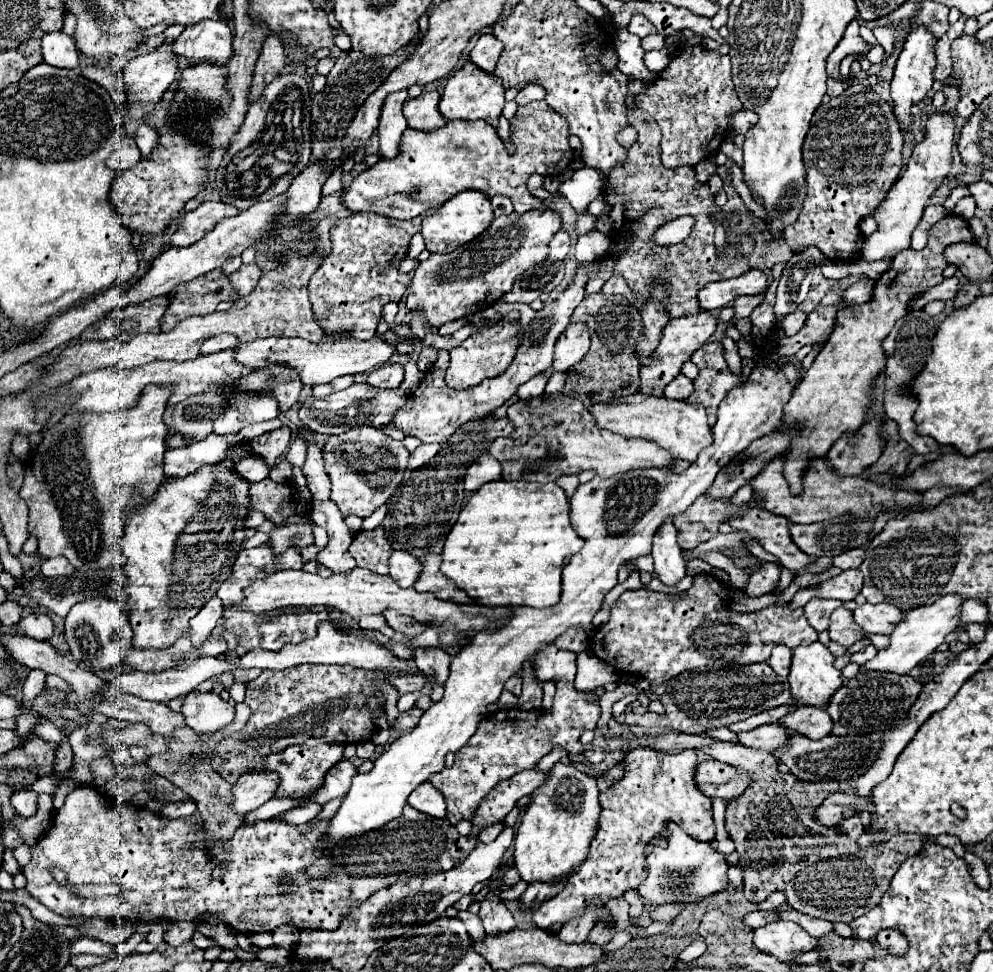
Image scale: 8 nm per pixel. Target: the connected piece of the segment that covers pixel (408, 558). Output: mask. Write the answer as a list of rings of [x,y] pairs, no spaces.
[[[397,550],[397,552],[391,554],[391,558],[389,558],[389,576],[397,584],[401,584],[403,588],[413,586],[415,580],[419,578],[419,572],[421,572],[421,564],[409,552]]]

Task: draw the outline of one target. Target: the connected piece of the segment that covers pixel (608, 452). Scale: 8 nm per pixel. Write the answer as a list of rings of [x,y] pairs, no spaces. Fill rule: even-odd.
[[[543,394],[533,400],[519,400],[509,406],[507,418],[515,424],[515,432],[507,438],[497,438],[489,448],[489,454],[503,466],[503,480],[555,482],[561,474],[579,474],[585,470],[595,470],[601,478],[611,478],[635,468],[663,468],[663,472],[669,472],[677,462],[675,456],[653,442],[599,430],[581,400],[567,394]]]

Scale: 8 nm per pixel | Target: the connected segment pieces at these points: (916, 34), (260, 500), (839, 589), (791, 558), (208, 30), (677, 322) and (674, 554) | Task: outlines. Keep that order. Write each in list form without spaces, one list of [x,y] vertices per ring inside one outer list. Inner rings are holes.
[[[923,26],[915,28],[909,32],[907,36],[907,42],[905,42],[905,48],[897,60],[897,66],[895,66],[895,76],[891,80],[891,96],[895,100],[895,116],[899,120],[901,126],[909,126],[911,124],[911,106],[913,104],[919,104],[923,98],[927,98],[927,92],[931,90],[933,86],[933,70],[937,66],[937,60],[935,60],[935,42],[937,38]]]
[[[265,478],[261,482],[249,484],[249,500],[251,510],[259,510],[265,514],[267,520],[271,520],[277,528],[281,526],[301,526],[301,524],[313,524],[311,510],[303,512],[303,498],[299,496],[297,486],[291,482],[277,484],[271,478]]]
[[[843,570],[837,578],[831,578],[827,582],[821,582],[813,588],[799,590],[793,600],[789,602],[789,608],[803,608],[811,598],[835,598],[841,602],[855,600],[863,586],[863,574],[861,570]]]
[[[751,508],[745,516],[731,518],[729,526],[733,526],[735,530],[749,532],[767,552],[775,554],[781,564],[791,572],[801,572],[811,562],[805,552],[799,552],[799,548],[795,548],[789,536],[789,520],[783,516],[761,508]]]
[[[201,20],[191,28],[185,28],[173,40],[173,52],[187,58],[189,64],[207,60],[215,64],[227,64],[233,56],[233,34],[223,20]]]
[[[701,310],[697,312],[695,316],[681,316],[681,318],[673,318],[665,330],[663,330],[663,338],[657,346],[657,350],[653,352],[653,358],[651,358],[651,364],[649,366],[643,366],[641,368],[641,392],[647,394],[647,396],[663,396],[663,388],[675,378],[679,376],[681,372],[681,364],[691,360],[693,352],[699,350],[709,338],[711,334],[715,332],[717,328],[717,318],[707,312],[707,310]]]
[[[667,520],[659,532],[655,532],[653,540],[653,560],[655,572],[663,584],[677,584],[685,576],[685,560],[681,556],[681,548],[677,543],[677,531],[673,520]]]

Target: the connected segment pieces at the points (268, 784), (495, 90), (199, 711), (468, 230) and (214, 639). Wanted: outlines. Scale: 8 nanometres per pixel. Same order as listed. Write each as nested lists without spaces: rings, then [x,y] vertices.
[[[247,772],[233,786],[233,798],[235,800],[233,800],[231,808],[239,814],[247,814],[247,812],[259,808],[261,804],[265,804],[267,800],[271,800],[275,796],[277,786],[279,786],[279,776],[275,776],[275,772]]]
[[[467,62],[461,70],[457,70],[449,80],[447,86],[443,90],[441,102],[439,102],[439,112],[445,120],[457,120],[457,118],[483,118],[487,124],[491,124],[493,128],[499,126],[499,116],[503,112],[503,104],[505,104],[505,88],[501,84],[501,80],[493,74],[487,74],[483,70],[479,70],[473,62]]]
[[[191,692],[183,700],[181,714],[185,724],[195,732],[215,732],[231,724],[235,718],[235,708],[219,694]]]
[[[465,190],[457,196],[453,196],[451,200],[447,200],[435,214],[427,216],[423,220],[423,228],[421,234],[427,242],[427,250],[429,252],[439,252],[439,254],[447,254],[467,242],[471,242],[473,238],[477,238],[483,230],[487,230],[487,226],[493,222],[493,208],[491,202],[485,194],[475,192],[475,190]]]
[[[212,635],[203,645],[203,652],[213,657],[217,657],[226,650],[227,642],[222,635]]]

